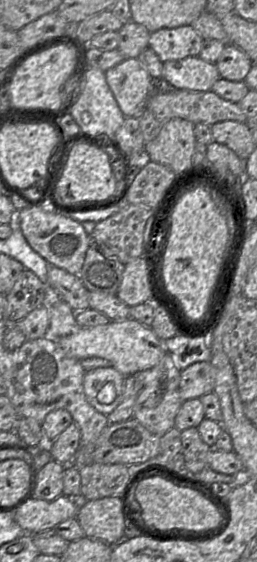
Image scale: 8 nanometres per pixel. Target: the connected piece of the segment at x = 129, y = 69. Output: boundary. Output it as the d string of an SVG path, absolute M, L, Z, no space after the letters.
M125 59L105 76L124 116L139 119L152 95L152 78L139 59Z

